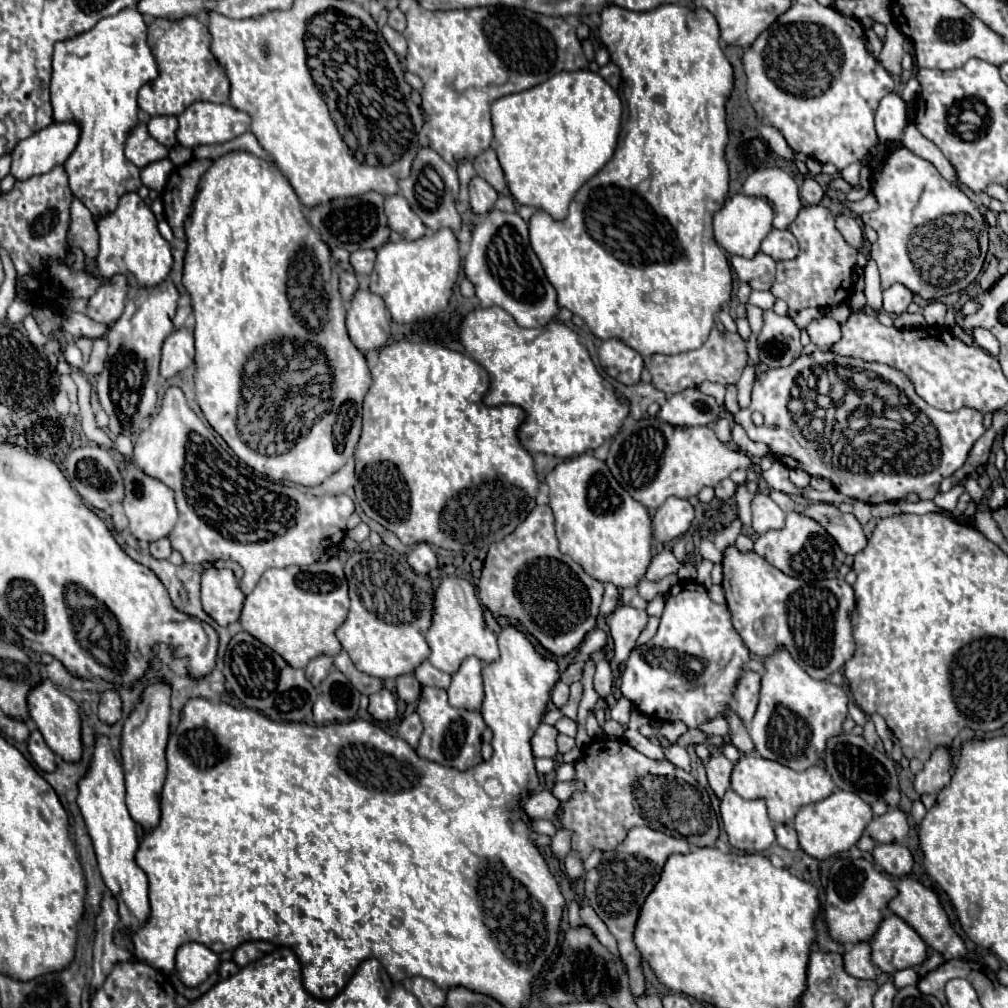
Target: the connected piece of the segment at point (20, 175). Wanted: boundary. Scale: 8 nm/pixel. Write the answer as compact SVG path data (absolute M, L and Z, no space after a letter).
M50 124L48 128L18 142L12 150L10 174L16 180L28 180L38 174L50 172L54 166L64 164L78 144L78 124Z

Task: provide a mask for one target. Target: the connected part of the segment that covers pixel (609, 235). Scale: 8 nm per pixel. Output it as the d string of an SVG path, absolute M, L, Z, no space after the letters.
M610 4L602 10L600 16L602 16L602 24L600 24L598 36L608 48L610 60L620 68L620 76L624 82L620 88L624 114L622 114L622 130L620 130L618 146L610 162L576 192L566 220L556 222L546 212L536 210L536 214L530 220L530 242L546 270L550 284L558 292L558 304L568 308L572 314L578 314L588 324L594 336L602 340L622 338L622 342L638 350L642 356L680 354L686 350L694 350L706 342L710 330L714 328L716 314L722 310L722 306L726 306L732 300L732 268L726 258L726 252L714 240L712 216L724 206L726 194L728 194L726 182L730 182L724 150L728 144L726 100L730 98L732 88L734 88L734 70L724 50L720 48L718 22L706 8L688 8L688 4L662 4L650 12L632 12L616 4Z

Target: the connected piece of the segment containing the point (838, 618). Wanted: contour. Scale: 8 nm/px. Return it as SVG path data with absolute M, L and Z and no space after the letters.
M728 546L724 552L724 592L726 592L726 604L732 612L732 622L736 632L742 636L742 640L748 644L750 652L766 658L774 650L788 650L794 662L804 668L812 678L826 680L832 672L840 670L846 660L854 654L854 638L852 638L852 624L850 614L854 610L854 590L844 580L820 580L820 582L804 582L798 578L790 578L770 566L762 556L756 552L740 552L736 546Z

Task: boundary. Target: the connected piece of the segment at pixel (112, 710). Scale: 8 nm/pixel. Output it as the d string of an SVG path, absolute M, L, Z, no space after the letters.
M108 690L100 698L98 706L98 718L104 724L116 724L122 718L122 702L114 690Z

